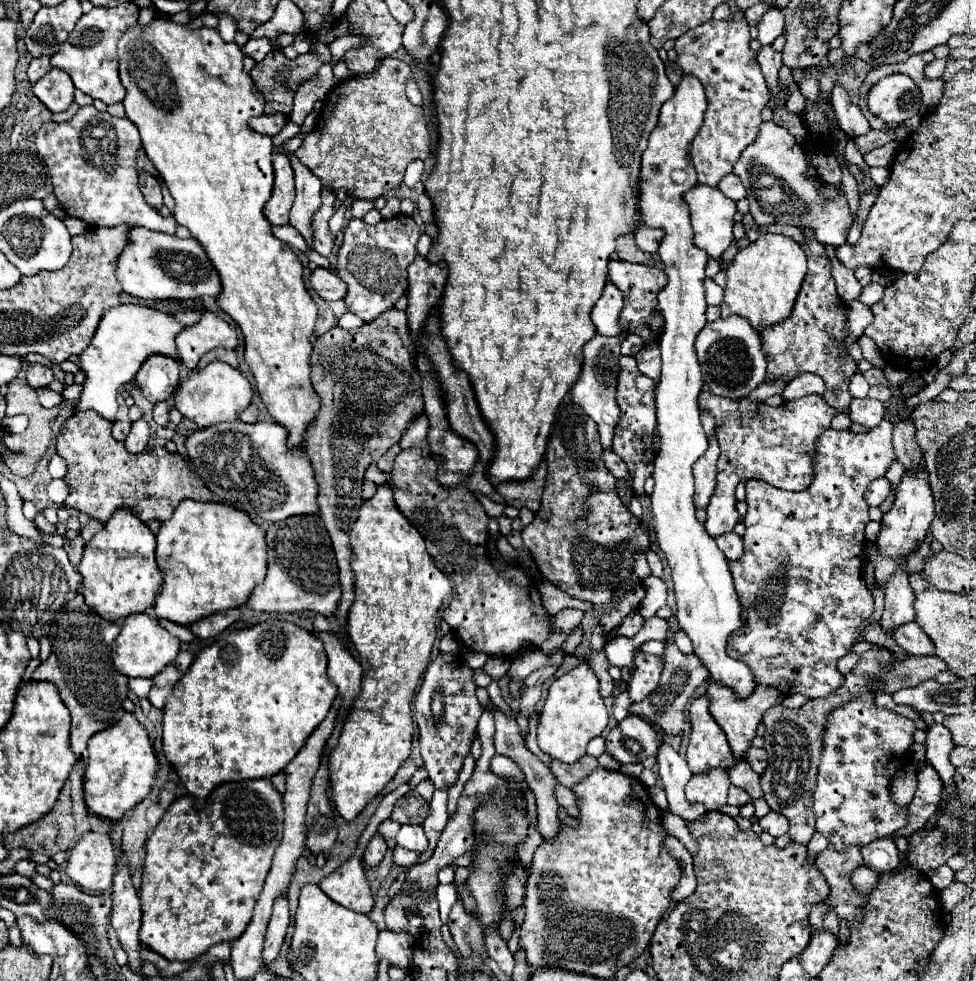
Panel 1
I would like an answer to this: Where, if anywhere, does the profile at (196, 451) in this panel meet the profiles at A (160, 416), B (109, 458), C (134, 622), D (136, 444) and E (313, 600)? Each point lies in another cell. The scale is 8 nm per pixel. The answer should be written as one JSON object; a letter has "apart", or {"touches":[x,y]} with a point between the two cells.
{"A":"apart","B":{"touches":[201,478]},"C":"apart","D":"apart","E":{"touches":[294,515]}}

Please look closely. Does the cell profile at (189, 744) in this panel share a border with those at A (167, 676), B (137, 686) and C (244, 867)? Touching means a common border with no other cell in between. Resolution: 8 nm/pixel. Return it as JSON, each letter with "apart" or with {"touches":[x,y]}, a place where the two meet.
{"A":{"touches":[171,691]},"B":"apart","C":{"touches":[244,780]}}

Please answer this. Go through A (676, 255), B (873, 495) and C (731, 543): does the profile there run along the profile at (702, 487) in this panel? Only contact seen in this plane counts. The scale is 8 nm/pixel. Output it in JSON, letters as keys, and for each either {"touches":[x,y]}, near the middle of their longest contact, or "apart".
{"A":{"touches":[693,473]},"B":"apart","C":"apart"}

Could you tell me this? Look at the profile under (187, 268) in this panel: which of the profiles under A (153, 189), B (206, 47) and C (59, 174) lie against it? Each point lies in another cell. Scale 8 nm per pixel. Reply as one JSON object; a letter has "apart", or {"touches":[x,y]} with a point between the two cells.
{"A":"apart","B":{"touches":[211,262]},"C":{"touches":[154,230]}}

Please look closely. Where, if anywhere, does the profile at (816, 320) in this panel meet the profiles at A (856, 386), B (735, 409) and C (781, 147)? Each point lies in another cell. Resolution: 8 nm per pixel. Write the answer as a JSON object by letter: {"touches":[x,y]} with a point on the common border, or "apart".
{"A":{"touches":[848,385]},"B":{"touches":[829,404]},"C":{"touches":[814,235]}}

